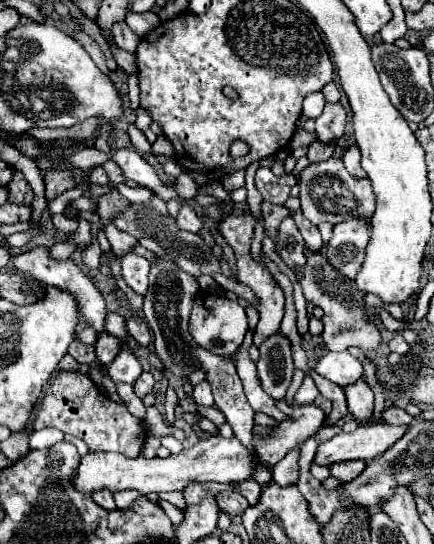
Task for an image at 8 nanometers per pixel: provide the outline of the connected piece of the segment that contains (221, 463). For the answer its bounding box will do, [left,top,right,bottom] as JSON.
[71,436,251,496]

